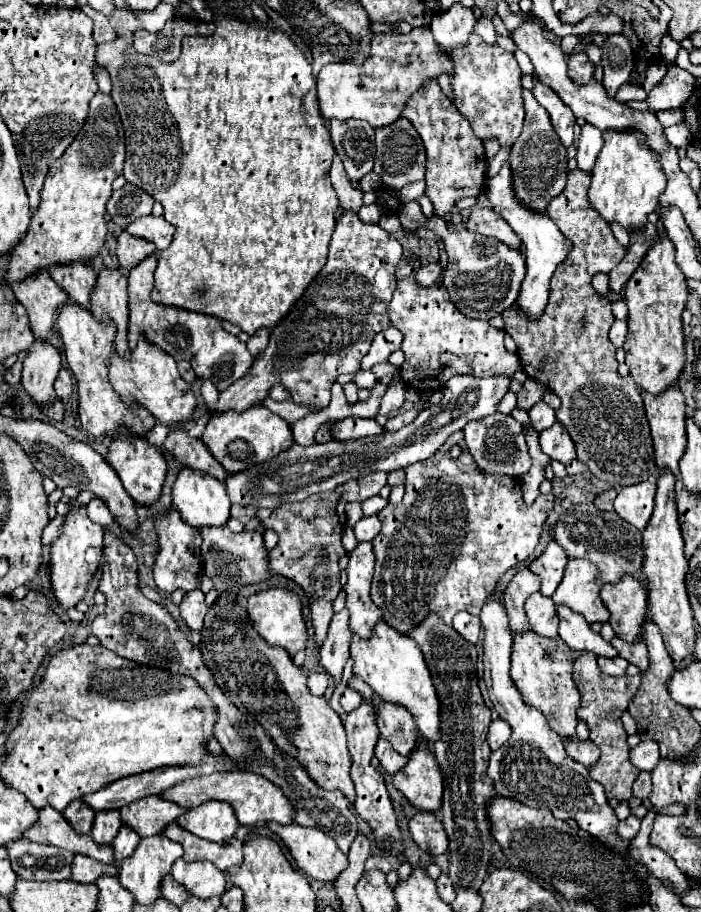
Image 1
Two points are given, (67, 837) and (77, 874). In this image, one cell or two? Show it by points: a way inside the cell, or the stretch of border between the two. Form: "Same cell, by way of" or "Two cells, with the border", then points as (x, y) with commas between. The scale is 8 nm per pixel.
Two cells, with the border (75, 854), (92, 857), (93, 860), (101, 861), (103, 864), (118, 863)

